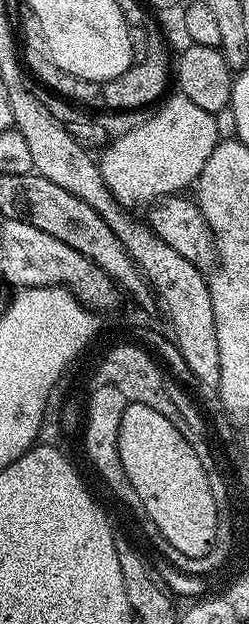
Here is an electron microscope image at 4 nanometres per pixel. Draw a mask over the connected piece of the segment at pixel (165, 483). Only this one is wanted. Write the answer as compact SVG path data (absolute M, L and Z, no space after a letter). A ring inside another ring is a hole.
M128 402L125 416L121 416L119 429L119 455L121 464L125 468L125 476L129 476L129 484L133 484L138 501L144 505L152 527L159 537L170 546L177 546L187 554L200 554L206 550L211 540L212 531L220 525L220 503L211 504L211 495L207 494L206 478L203 478L203 469L199 467L197 452L191 446L191 440L177 429L161 412L149 408L147 404Z

